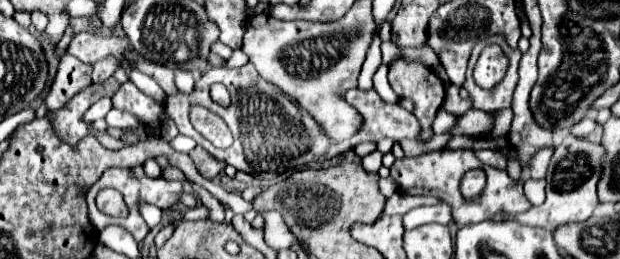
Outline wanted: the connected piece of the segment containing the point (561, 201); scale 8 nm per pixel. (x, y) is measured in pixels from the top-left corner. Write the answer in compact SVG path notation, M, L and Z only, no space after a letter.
M566 137L552 157L548 175L546 175L546 201L540 207L530 207L526 213L520 215L496 215L492 219L520 219L524 225L538 225L548 231L558 229L566 223L582 223L592 217L598 199L596 199L596 183L600 179L600 163L596 163L604 155L604 149L598 143L580 139L580 137Z

